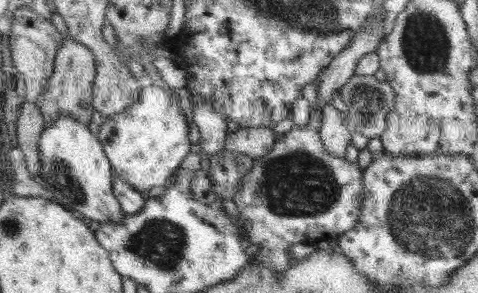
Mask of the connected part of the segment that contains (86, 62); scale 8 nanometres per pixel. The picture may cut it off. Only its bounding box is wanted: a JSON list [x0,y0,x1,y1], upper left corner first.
[35,37,97,124]

